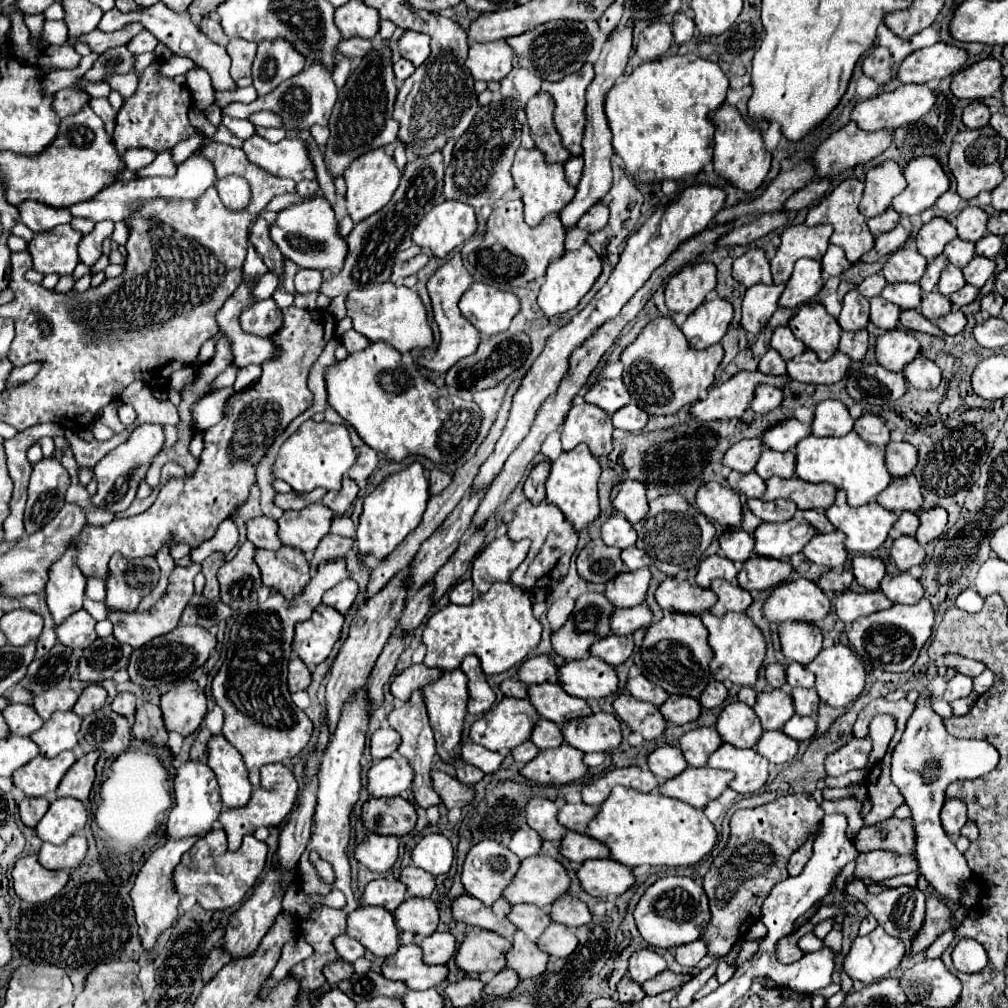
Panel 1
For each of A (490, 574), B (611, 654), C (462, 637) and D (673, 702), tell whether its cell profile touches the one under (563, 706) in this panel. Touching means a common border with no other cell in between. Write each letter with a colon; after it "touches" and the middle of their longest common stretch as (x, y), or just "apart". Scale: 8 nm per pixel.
A: apart
B: apart
C: apart
D: apart

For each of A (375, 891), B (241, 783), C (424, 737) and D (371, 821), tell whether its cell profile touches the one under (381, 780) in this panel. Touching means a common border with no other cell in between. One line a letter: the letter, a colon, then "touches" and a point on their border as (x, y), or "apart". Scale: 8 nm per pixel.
A: apart
B: apart
C: touches (409, 765)
D: touches (386, 796)

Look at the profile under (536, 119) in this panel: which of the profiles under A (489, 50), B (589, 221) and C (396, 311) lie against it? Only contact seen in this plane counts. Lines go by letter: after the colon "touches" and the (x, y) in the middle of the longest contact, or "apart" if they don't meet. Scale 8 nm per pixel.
A: apart
B: apart
C: apart

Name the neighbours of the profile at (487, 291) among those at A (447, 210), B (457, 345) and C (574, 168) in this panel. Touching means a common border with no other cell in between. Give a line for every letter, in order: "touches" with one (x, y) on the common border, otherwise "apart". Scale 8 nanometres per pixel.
A: apart
B: touches (465, 317)
C: apart

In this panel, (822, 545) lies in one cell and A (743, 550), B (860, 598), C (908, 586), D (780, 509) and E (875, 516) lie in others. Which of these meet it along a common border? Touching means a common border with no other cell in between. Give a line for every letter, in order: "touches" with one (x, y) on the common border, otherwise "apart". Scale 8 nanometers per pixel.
A: apart
B: apart
C: apart
D: apart
E: touches (844, 537)

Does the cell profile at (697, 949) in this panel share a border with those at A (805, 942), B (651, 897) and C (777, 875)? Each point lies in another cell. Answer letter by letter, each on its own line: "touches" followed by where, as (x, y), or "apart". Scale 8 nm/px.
A: apart
B: touches (685, 944)
C: touches (705, 945)

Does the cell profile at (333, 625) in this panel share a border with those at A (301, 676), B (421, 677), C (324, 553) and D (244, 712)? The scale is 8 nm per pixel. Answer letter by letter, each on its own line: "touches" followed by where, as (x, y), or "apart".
A: touches (305, 663)
B: apart
C: apart
D: touches (298, 623)

